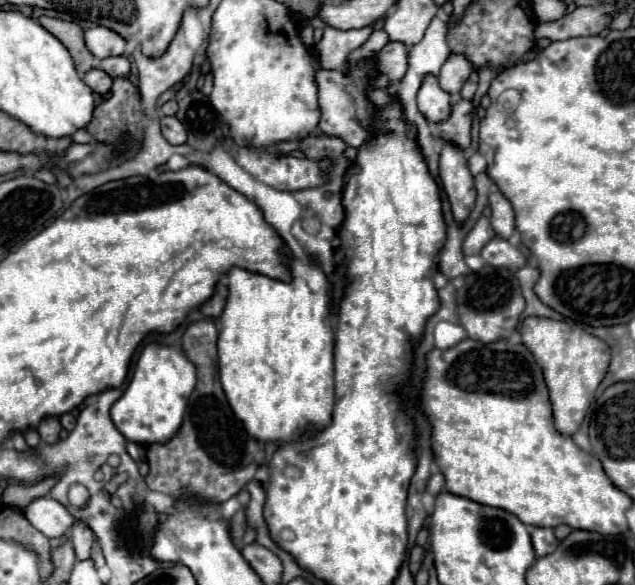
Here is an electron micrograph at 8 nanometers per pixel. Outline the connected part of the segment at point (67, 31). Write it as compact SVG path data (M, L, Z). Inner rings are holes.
M39 17L39 23L67 47L67 51L71 53L71 57L75 61L79 75L87 73L89 69L93 69L97 65L97 59L89 53L85 41L83 41L83 31L79 25L61 21L61 19L51 19L51 17Z

